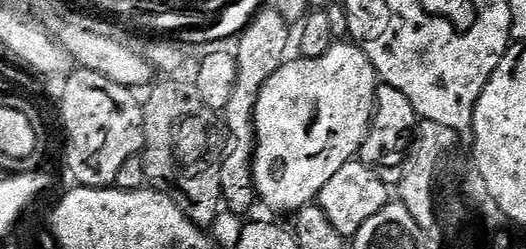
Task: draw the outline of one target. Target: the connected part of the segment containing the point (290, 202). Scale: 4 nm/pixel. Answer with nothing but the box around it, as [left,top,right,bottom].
[253,41,379,213]

